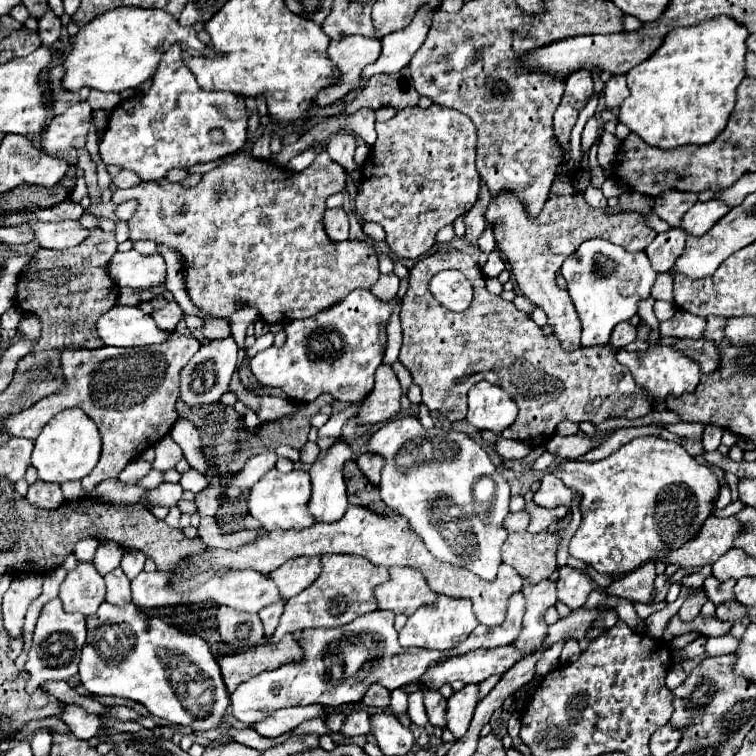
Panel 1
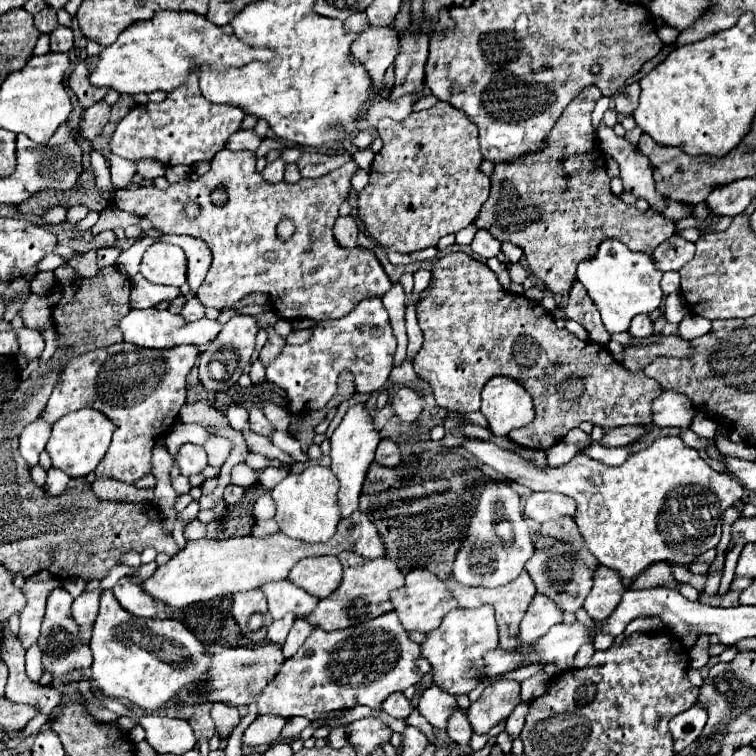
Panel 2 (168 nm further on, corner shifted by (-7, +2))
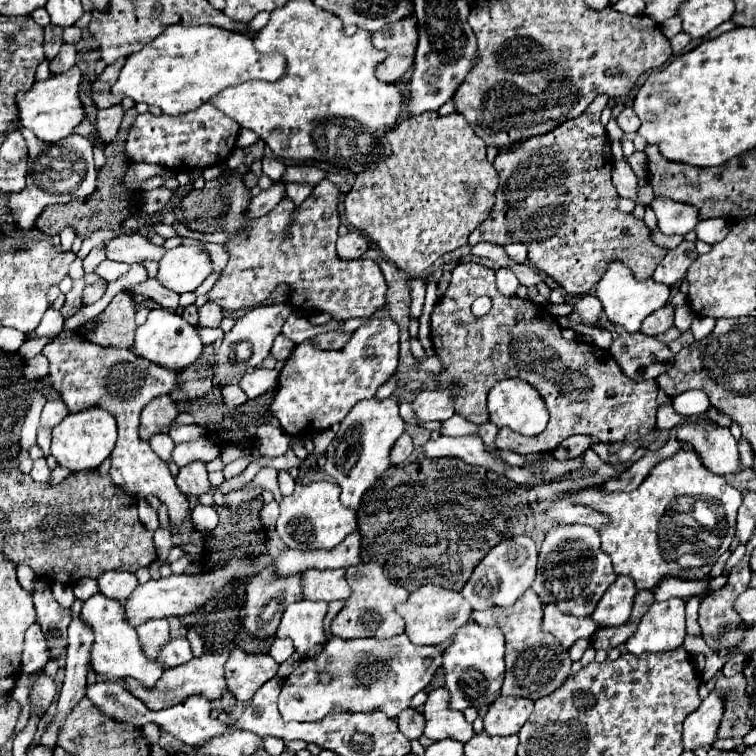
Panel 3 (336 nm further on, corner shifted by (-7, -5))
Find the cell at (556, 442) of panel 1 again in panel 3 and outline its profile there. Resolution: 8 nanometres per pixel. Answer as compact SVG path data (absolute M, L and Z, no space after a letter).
M688 422L672 430L672 434L678 440L690 444L708 470L724 476L730 472L734 474L740 468L738 448L730 428L712 422Z

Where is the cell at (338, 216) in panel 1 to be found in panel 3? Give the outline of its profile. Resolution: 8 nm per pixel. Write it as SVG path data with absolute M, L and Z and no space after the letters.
M352 230L346 236L338 238L336 248L338 248L338 256L342 260L354 260L354 258L362 258L362 254L370 248L370 242L364 234Z

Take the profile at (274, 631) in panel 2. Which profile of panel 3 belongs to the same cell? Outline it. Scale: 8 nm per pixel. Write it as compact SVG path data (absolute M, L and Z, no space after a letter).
M276 638L276 640L274 640L274 644L272 644L272 648L270 648L270 656L272 656L278 664L286 662L292 654L294 654L292 642L288 642L288 640L284 640L284 638Z

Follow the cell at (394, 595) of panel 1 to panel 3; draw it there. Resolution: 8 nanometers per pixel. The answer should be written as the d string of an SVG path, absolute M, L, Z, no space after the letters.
M434 584L420 586L420 590L412 592L404 604L396 606L396 610L406 622L406 636L412 644L442 644L452 638L452 634L464 626L472 614L472 608L460 592L452 592Z

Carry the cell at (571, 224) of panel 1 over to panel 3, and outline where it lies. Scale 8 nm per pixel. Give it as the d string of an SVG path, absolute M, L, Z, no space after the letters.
M600 94L582 116L568 120L546 134L528 138L512 148L502 148L498 152L494 160L494 166L500 174L496 204L488 222L482 222L470 234L470 246L478 242L494 242L500 246L510 242L524 242L528 246L530 264L552 276L570 296L588 294L602 278L608 264L614 260L626 264L636 280L646 280L654 274L656 266L666 256L666 250L650 240L650 230L642 220L618 210L618 192L610 178L614 158L610 152L606 128L600 124L600 114L606 104L608 96Z

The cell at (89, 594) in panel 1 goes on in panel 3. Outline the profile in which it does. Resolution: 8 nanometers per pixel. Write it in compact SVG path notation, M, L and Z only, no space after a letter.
M74 618L68 626L68 648L66 648L66 678L62 684L60 698L56 702L56 716L48 730L42 734L40 744L46 748L54 748L58 740L58 732L72 712L76 702L80 702L86 694L86 672L90 666L90 650L92 650L92 630Z

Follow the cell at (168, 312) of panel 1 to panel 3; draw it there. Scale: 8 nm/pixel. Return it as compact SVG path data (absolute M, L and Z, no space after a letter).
M212 302L204 304L198 310L198 314L200 314L200 326L210 326L210 328L218 328L220 322L222 322L222 318L224 318L222 308L218 304L212 304Z

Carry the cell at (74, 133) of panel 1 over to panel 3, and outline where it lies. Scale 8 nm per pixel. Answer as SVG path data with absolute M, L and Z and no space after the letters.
M110 106L104 110L98 110L98 118L96 118L96 130L98 130L98 138L108 144L116 138L118 130L120 130L120 122L122 122L124 110L122 106Z

